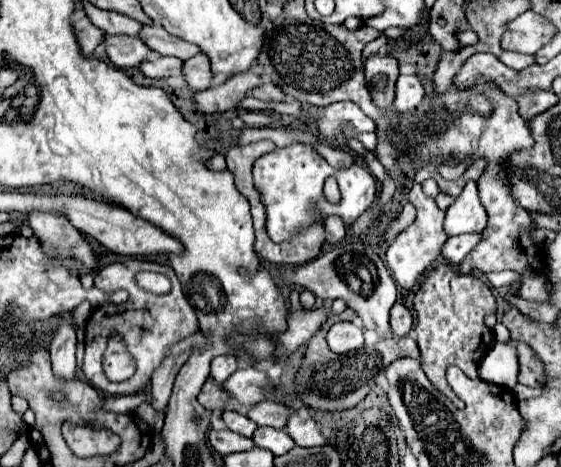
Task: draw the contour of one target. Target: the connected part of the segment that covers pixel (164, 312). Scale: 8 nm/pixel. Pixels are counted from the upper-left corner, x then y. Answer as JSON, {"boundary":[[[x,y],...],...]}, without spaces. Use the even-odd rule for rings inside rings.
{"boundary":[[[125,259],[127,263],[113,263],[109,267],[103,267],[97,275],[95,275],[95,285],[107,293],[115,291],[115,289],[125,289],[129,291],[129,301],[127,303],[121,303],[121,305],[111,305],[111,303],[105,303],[101,307],[97,307],[93,311],[93,315],[89,317],[87,325],[85,325],[85,357],[83,357],[83,373],[87,377],[87,381],[95,387],[95,389],[101,389],[105,393],[113,393],[113,395],[131,395],[131,393],[137,393],[139,389],[143,389],[149,379],[151,379],[151,373],[161,365],[167,349],[177,343],[179,339],[185,339],[187,335],[191,335],[193,331],[197,331],[197,317],[191,309],[191,305],[187,303],[183,291],[181,291],[181,283],[175,275],[175,271],[169,267],[169,265],[159,265],[159,263],[153,263],[153,261],[143,261],[143,259]],[[141,271],[155,271],[155,273],[163,273],[171,279],[171,291],[165,293],[165,295],[155,295],[155,293],[149,293],[145,289],[141,289],[135,281],[135,275],[141,273]],[[117,333],[125,345],[127,345],[127,351],[135,357],[137,361],[137,369],[135,369],[135,375],[125,379],[125,381],[119,381],[119,383],[113,383],[107,379],[105,371],[103,371],[103,355],[105,355],[105,349],[107,349],[107,343],[109,343],[109,337]]]}

